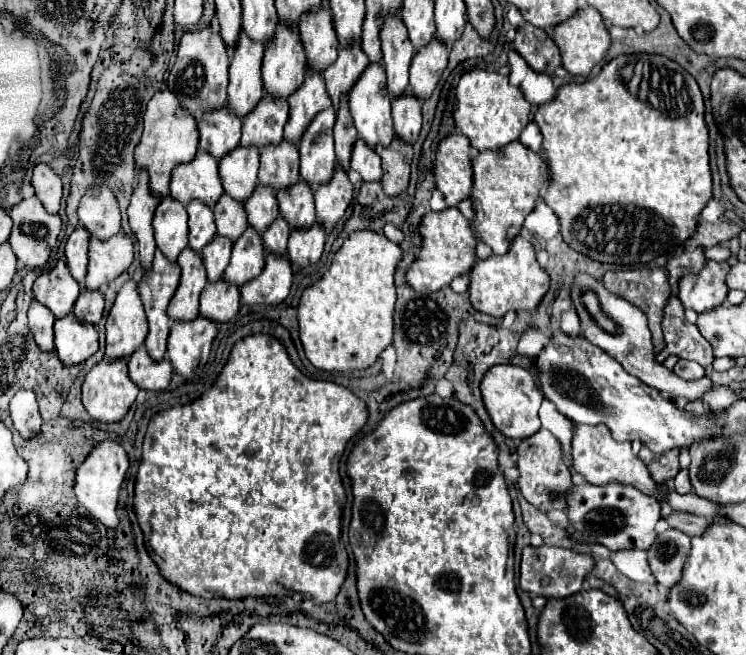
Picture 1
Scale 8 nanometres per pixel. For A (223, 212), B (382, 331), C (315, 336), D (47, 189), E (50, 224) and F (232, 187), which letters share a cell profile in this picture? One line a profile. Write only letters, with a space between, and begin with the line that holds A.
A
B C
D
E
F

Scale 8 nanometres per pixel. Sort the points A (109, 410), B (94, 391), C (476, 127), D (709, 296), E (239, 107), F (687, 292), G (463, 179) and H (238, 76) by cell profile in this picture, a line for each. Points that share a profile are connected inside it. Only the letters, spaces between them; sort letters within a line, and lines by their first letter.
A B
C
D F
E H
G

